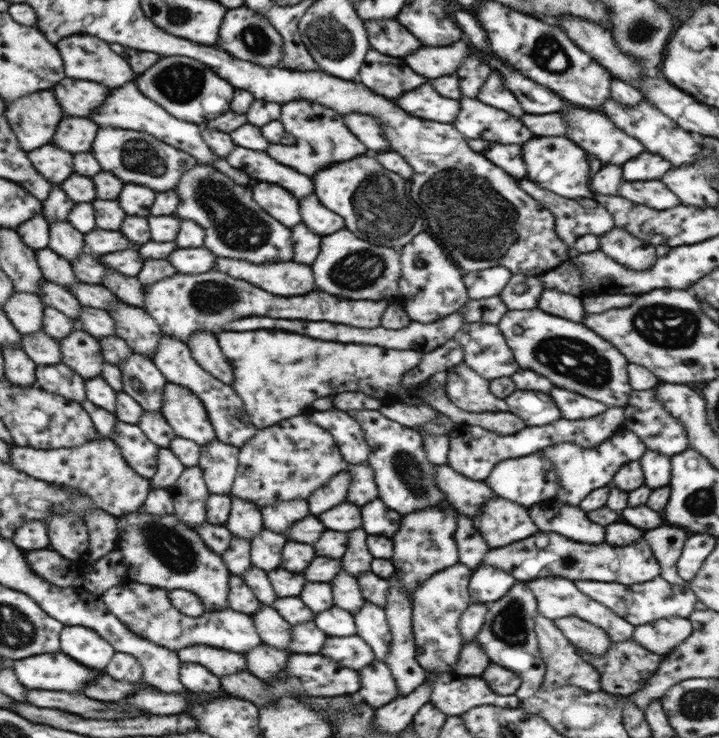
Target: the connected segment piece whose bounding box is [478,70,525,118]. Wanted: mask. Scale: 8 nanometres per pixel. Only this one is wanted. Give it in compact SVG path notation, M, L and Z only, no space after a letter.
M492 72L486 84L482 86L480 94L478 94L480 102L486 102L488 106L494 106L498 110L504 110L512 116L524 116L524 110L520 108L520 102L514 98L514 93L505 85L500 72Z

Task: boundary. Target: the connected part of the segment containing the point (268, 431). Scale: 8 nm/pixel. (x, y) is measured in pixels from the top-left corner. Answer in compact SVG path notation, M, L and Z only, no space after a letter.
M298 415L274 426L258 429L239 448L239 465L231 496L252 502L258 510L276 502L307 501L314 490L326 486L332 476L346 470L346 462L332 435L314 424L307 415Z

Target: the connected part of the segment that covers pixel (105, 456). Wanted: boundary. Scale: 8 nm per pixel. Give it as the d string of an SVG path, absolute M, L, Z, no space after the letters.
M104 436L85 445L65 449L40 450L12 445L11 462L14 468L28 476L54 485L80 490L82 494L92 499L92 503L98 509L116 518L142 509L152 489L152 483L138 475L137 471L125 461L117 443Z

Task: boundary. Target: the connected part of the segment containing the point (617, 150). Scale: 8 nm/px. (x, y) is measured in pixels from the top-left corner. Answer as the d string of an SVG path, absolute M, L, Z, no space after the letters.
M565 106L562 114L568 118L569 122L569 126L566 127L570 128L566 133L568 140L572 140L583 151L594 154L604 164L624 164L626 160L630 160L645 151L644 146L636 138L632 138L616 128L617 126L599 110Z

